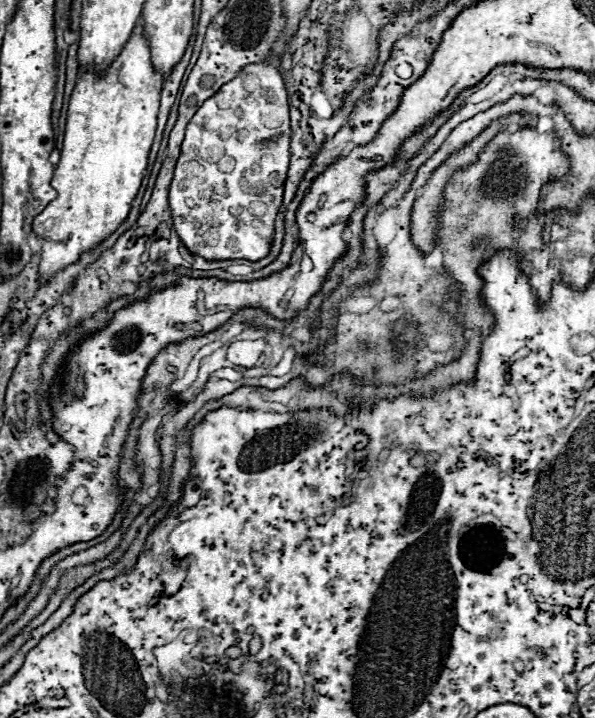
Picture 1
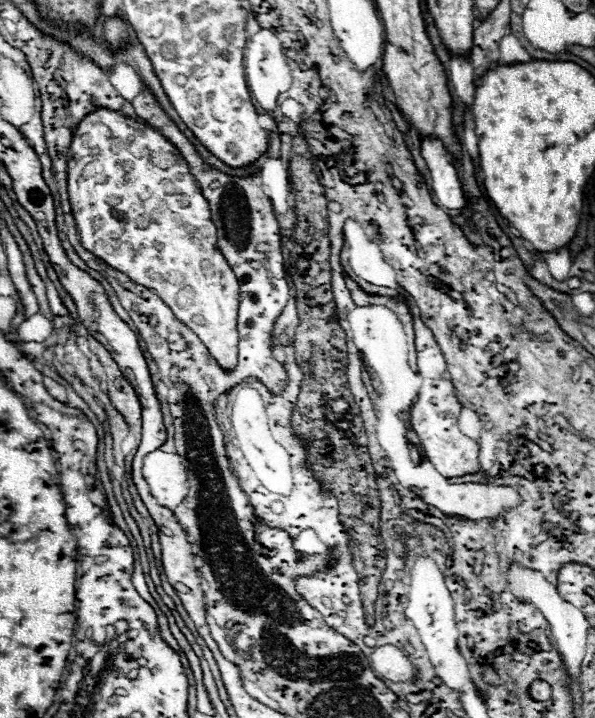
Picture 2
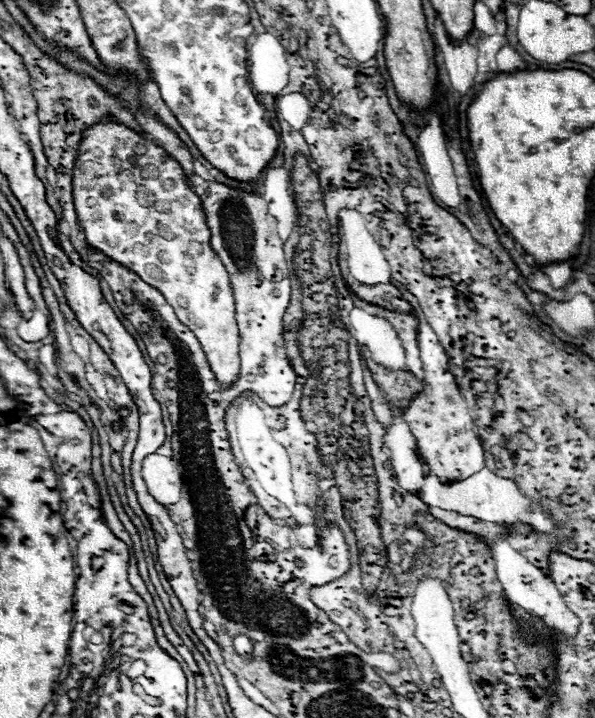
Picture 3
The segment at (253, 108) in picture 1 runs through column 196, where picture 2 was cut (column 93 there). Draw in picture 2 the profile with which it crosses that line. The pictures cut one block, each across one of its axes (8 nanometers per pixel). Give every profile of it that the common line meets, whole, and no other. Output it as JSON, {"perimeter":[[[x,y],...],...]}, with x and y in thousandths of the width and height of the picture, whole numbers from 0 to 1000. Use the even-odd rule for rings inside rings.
{"perimeter":[[[165,150],[128,175],[114,214],[114,279],[121,301],[128,301],[138,343],[182,370],[229,390],[229,396],[255,401],[289,429],[292,440],[336,468],[363,504],[376,515],[390,515],[400,499],[397,451],[403,396],[366,345],[353,284],[303,209],[255,173],[215,164],[185,150]]]}

